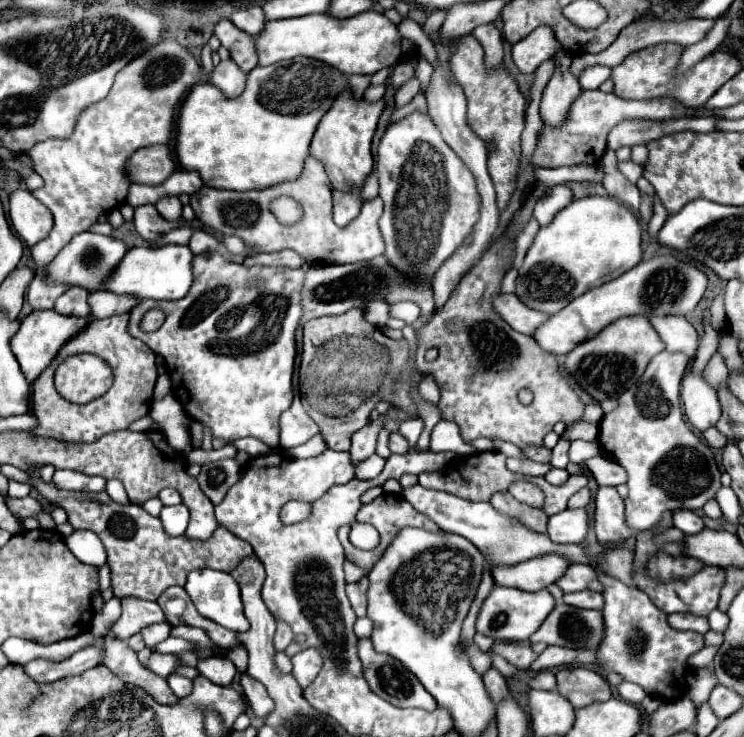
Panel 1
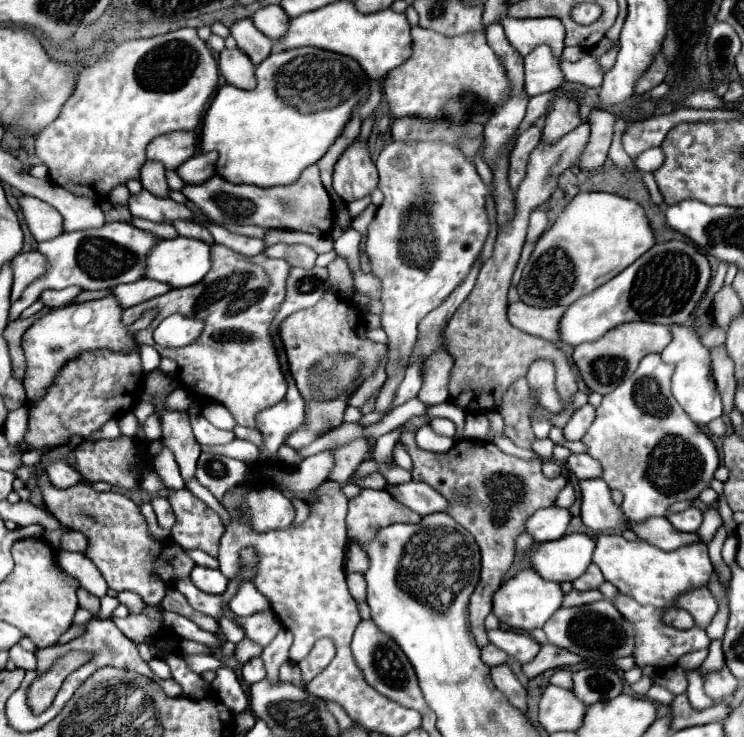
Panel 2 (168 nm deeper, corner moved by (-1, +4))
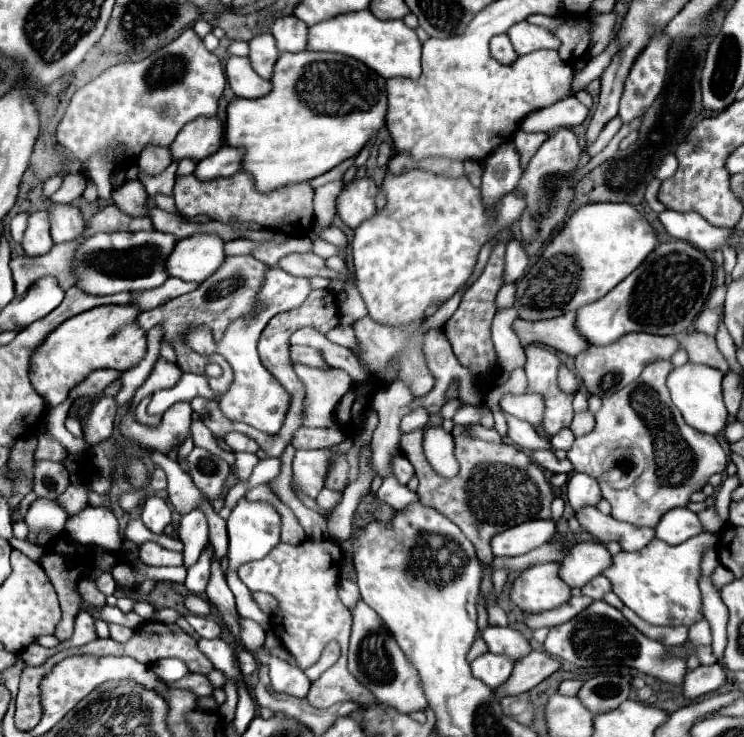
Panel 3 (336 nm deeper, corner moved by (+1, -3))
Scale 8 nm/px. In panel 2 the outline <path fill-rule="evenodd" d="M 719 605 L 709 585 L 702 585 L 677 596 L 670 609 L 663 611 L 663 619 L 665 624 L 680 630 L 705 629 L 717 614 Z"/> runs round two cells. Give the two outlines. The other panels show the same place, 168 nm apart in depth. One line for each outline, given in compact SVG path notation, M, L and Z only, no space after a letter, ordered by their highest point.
M702 585L677 596L672 606L687 610L692 615L696 627L705 629L717 614L719 605L709 590L709 585Z
M673 606L663 611L663 619L665 624L679 628L680 630L689 630L696 627L692 615L687 610Z

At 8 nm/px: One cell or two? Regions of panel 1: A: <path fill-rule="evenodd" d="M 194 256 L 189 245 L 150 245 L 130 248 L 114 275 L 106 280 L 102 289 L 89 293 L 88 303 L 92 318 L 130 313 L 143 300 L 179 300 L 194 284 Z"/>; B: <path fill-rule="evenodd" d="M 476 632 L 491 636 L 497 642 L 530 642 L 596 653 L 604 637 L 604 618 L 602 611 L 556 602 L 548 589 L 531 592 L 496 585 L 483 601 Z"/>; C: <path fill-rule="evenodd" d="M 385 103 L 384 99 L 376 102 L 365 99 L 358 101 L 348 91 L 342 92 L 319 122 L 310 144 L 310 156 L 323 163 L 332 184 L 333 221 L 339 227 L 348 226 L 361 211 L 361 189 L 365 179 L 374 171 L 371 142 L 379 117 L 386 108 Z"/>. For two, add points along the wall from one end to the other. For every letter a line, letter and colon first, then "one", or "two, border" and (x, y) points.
A: two, border (101, 289), (128, 293), (136, 296), (140, 301)
B: two, border (556, 602), (554, 608), (527, 639), (528, 641)
C: two, border (360, 189), (353, 188), (350, 191), (333, 190)

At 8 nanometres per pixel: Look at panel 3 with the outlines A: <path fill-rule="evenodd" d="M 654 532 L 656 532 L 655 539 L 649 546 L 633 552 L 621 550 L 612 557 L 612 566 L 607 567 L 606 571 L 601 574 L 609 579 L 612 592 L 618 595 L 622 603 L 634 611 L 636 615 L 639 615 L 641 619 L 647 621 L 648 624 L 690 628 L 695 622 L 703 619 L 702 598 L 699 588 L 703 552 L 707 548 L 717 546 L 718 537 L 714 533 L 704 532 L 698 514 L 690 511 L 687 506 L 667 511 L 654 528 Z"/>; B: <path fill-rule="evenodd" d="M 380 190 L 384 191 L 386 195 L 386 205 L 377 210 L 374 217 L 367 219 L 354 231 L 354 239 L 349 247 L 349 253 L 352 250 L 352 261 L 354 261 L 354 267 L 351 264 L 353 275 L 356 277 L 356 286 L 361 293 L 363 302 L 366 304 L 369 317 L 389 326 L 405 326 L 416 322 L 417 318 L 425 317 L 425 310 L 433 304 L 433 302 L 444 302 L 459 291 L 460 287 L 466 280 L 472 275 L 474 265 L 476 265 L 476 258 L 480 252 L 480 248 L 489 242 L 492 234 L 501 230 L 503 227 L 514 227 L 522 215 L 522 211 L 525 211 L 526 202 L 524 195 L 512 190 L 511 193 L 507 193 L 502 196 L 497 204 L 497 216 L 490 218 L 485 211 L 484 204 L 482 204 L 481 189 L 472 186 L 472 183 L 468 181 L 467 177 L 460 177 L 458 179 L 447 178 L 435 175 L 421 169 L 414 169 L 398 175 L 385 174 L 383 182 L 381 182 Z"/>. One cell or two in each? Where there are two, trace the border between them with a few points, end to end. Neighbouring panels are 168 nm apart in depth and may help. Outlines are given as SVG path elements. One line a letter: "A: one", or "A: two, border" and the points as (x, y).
A: two, border (703, 532), (678, 544), (670, 544), (655, 538)
B: one

